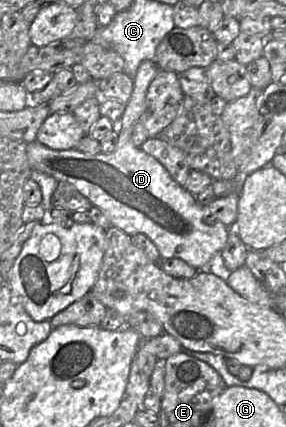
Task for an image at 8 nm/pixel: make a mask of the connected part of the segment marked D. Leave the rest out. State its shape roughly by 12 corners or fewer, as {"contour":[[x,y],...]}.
{"contour":[[143,61],[112,153],[27,144],[33,170],[73,185],[111,226],[199,271],[230,228],[134,146]]}

